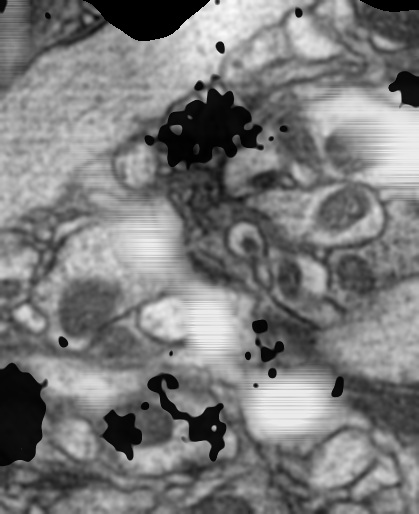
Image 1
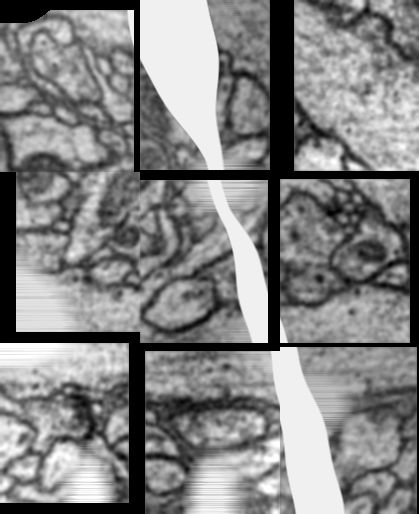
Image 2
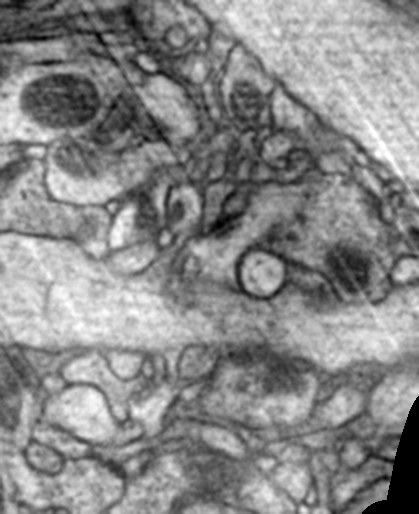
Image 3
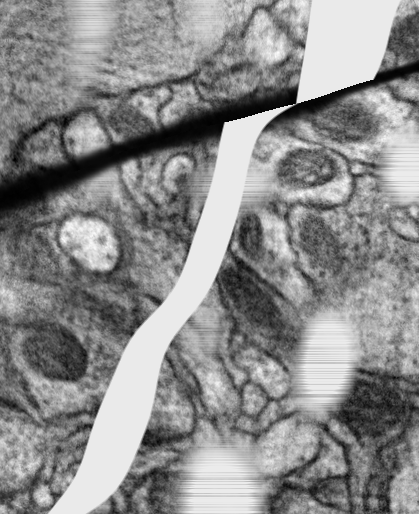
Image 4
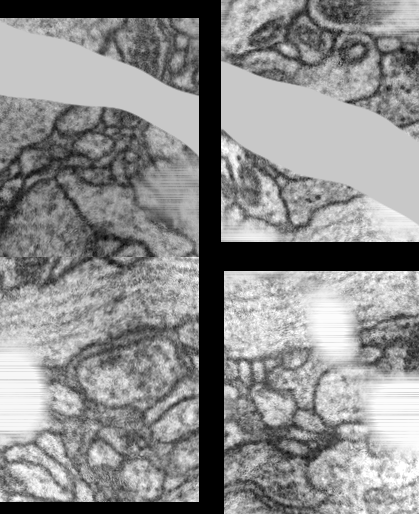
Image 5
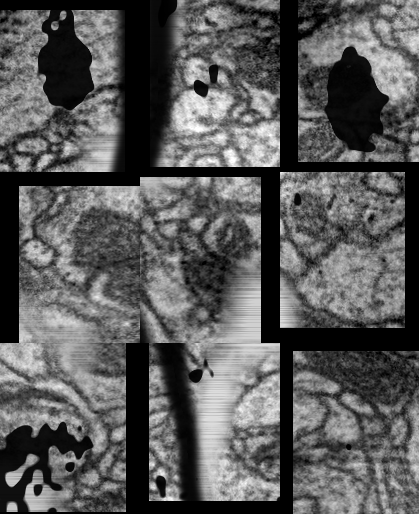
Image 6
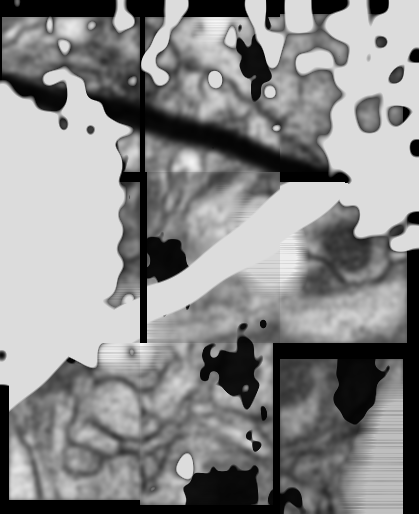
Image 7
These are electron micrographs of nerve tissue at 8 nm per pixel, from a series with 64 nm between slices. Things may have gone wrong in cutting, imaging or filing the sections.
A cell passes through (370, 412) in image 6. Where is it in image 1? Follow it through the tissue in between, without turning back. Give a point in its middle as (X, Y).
(384, 440)

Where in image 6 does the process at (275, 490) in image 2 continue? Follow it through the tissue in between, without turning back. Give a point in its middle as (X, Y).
(120, 473)

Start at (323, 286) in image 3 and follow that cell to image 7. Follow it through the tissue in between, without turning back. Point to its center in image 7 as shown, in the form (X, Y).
(319, 277)

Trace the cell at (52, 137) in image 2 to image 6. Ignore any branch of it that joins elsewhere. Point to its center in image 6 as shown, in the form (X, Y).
(198, 113)

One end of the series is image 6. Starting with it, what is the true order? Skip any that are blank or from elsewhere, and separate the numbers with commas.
6, 4, 1, 7, 3, 5, 2

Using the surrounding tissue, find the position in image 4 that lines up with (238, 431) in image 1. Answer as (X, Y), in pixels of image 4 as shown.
(195, 402)

